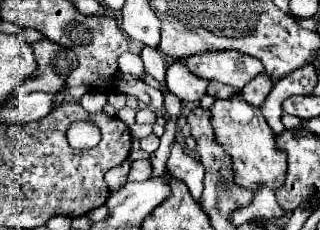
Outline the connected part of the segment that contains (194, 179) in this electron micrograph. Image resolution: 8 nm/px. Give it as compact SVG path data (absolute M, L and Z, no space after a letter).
M174 141L172 147L170 147L170 157L166 161L166 167L174 177L182 179L188 185L192 197L196 201L200 201L200 197L202 197L202 179L204 179L202 163L196 157L190 157L188 153L184 153L182 145Z

